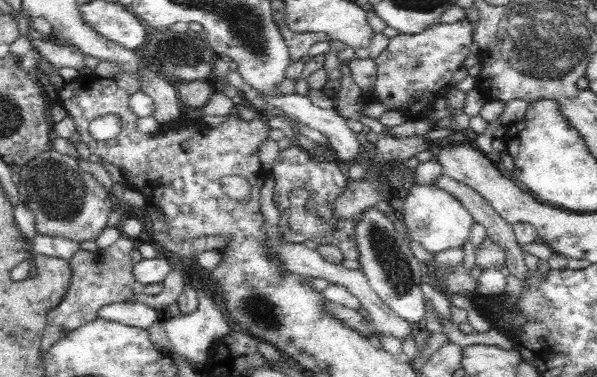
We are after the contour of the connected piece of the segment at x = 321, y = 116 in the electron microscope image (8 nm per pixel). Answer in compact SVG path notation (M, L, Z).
M261 95L261 101L265 105L279 107L289 116L305 125L319 131L329 140L330 152L340 164L358 161L361 158L361 143L348 126L345 118L341 117L335 110L319 108L309 100L309 96L303 95L281 95L269 96Z

